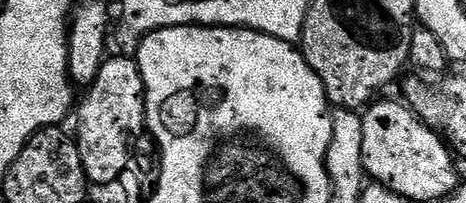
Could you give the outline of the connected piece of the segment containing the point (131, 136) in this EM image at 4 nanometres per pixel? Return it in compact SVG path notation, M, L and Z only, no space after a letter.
M105 58L104 64L98 69L98 77L94 77L92 84L83 92L84 100L81 103L79 100L75 112L74 138L80 146L84 175L92 185L115 184L121 173L127 171L136 141L146 131L144 82L140 67L135 58L115 58Z

